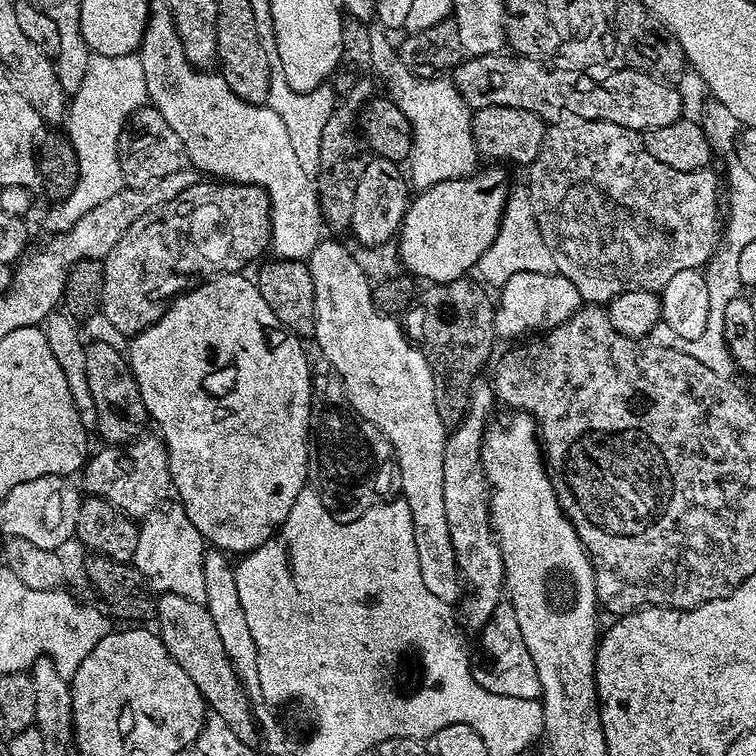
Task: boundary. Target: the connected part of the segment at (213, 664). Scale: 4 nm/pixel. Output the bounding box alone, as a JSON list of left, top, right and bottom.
[154,593,259,748]

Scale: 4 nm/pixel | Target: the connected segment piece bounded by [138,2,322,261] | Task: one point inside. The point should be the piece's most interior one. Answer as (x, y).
(243, 143)

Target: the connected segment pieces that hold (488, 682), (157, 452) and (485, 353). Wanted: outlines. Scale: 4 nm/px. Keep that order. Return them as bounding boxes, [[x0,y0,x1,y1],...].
[[475,602,540,700],[82,434,173,521],[402,278,496,430]]

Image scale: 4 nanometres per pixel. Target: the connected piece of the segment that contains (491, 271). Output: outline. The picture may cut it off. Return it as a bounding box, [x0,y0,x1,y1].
[478,187,554,285]

